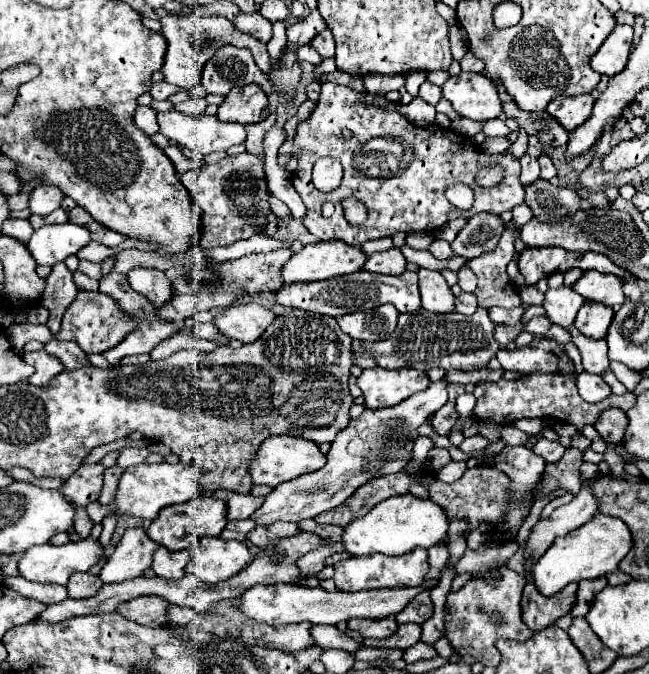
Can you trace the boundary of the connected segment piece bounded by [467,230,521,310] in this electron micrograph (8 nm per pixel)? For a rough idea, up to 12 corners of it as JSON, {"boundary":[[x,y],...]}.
{"boundary":[[505,230],[495,250],[467,260],[479,306],[521,306],[505,272],[515,258]]}

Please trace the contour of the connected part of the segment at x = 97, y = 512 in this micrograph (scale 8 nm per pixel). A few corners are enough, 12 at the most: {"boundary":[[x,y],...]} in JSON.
{"boundary":[[137,464],[117,486],[121,502],[91,502],[91,522],[109,514],[155,520],[201,494],[189,464]]}

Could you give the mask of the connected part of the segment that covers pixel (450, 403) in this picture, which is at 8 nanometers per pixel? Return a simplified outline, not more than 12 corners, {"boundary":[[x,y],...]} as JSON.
{"boundary":[[451,384],[447,404],[433,416],[433,430],[447,436],[459,418],[455,398],[463,388]]}

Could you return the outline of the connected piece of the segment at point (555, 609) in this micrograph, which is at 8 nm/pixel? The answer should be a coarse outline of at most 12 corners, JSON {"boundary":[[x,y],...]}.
{"boundary":[[533,580],[523,588],[523,622],[539,632],[569,614],[577,584],[543,596]]}

